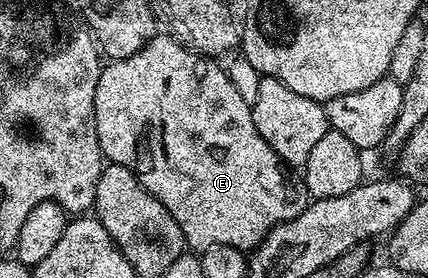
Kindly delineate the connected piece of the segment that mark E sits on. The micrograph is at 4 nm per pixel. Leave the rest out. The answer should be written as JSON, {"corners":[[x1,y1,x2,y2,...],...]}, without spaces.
{"corners":[[157,34,136,54,130,54,130,58,108,60,100,69,98,86,94,90,94,122,105,161,109,164,126,166,126,170,130,170,134,178,138,178,138,182,142,182,142,186,146,186,146,190,150,190,150,194,154,194,154,198,158,198,158,202,162,202,162,206,170,210,170,218,178,222,178,230,182,230,185,245,196,254,210,250,210,246,234,246,241,250,257,248,268,237,268,232,274,225,292,220,306,206,305,201,300,201,296,197,295,190,288,185,288,176,284,173,286,168,278,158,278,154,274,154,266,138,258,134,254,126,249,97,247,95,244,97,240,93,239,86,216,64,219,63,215,59,197,55,171,35]]}

